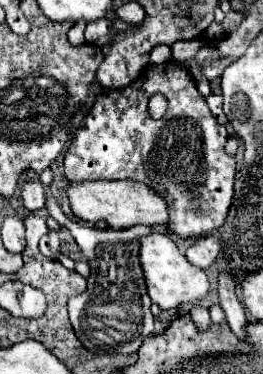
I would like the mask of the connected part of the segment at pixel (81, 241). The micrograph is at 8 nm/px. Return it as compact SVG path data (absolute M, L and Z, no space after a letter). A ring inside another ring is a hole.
M67 224L79 250L91 268L87 290L67 302L73 330L81 344L95 354L133 354L141 340L153 334L155 318L149 310L151 300L145 290L143 268L139 262L139 238L149 234L149 228L133 226L127 230L99 230L95 226Z

